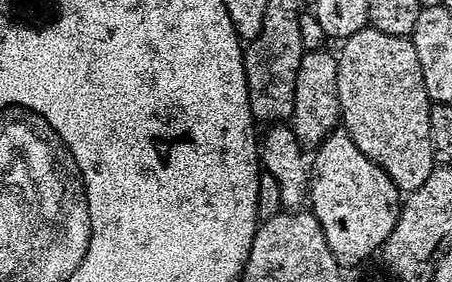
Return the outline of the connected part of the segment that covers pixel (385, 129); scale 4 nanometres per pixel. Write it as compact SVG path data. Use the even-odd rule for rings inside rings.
M367 25L363 31L348 37L342 44L338 57L338 96L342 110L341 126L356 141L356 149L364 153L391 181L399 192L409 193L420 189L436 166L432 137L429 136L429 111L432 100L424 89L420 57L416 57L413 38L405 35L380 33Z

